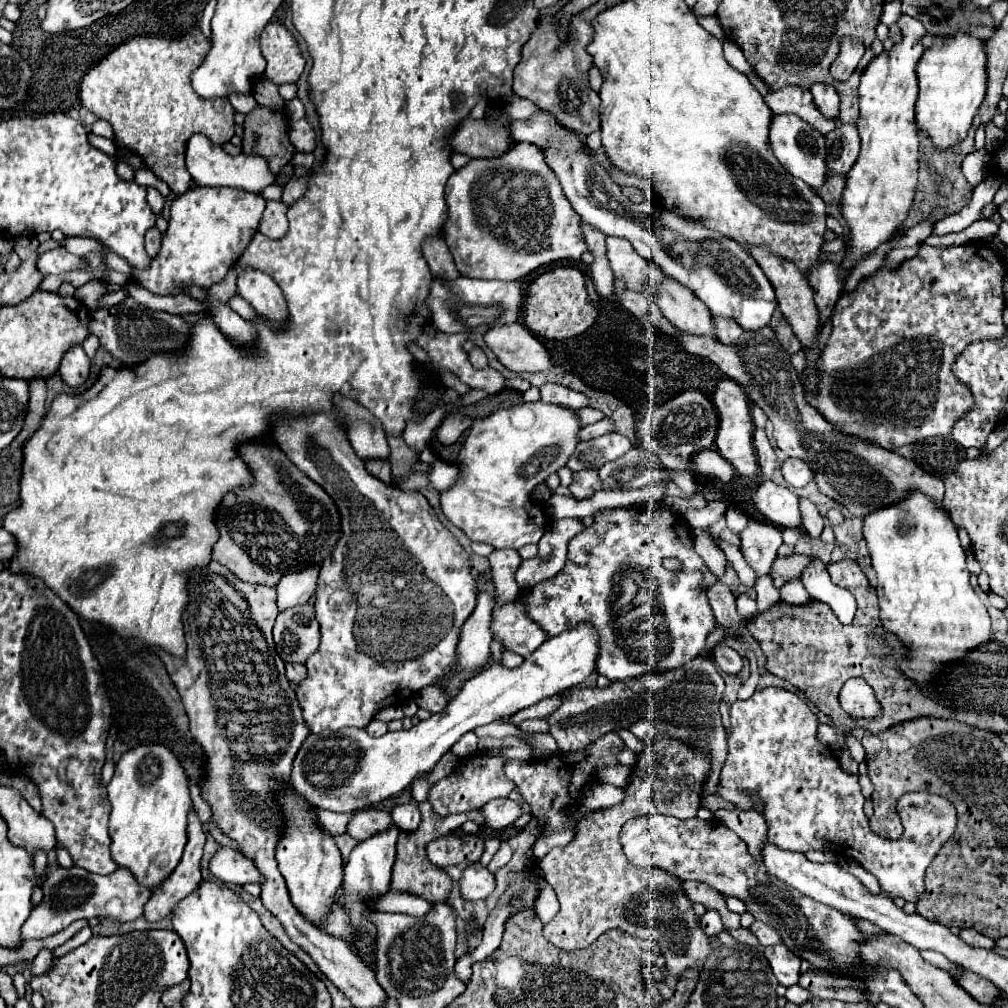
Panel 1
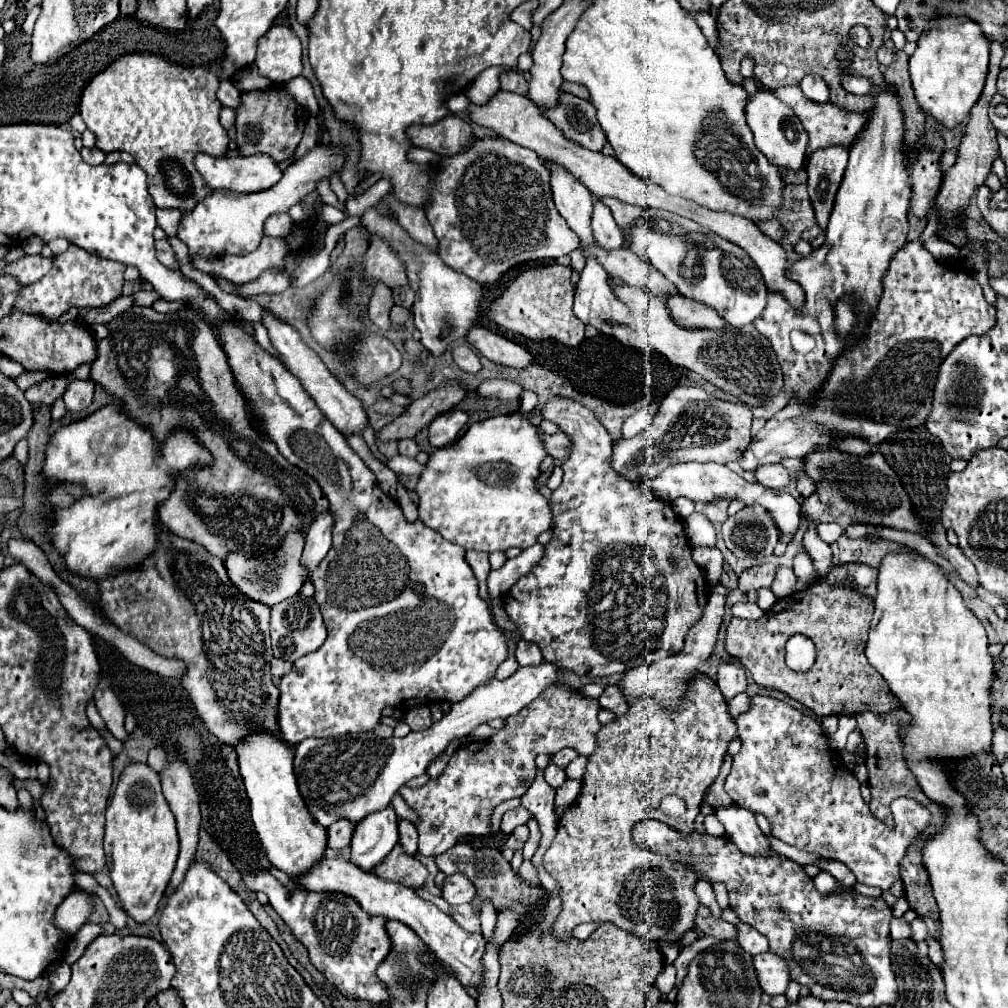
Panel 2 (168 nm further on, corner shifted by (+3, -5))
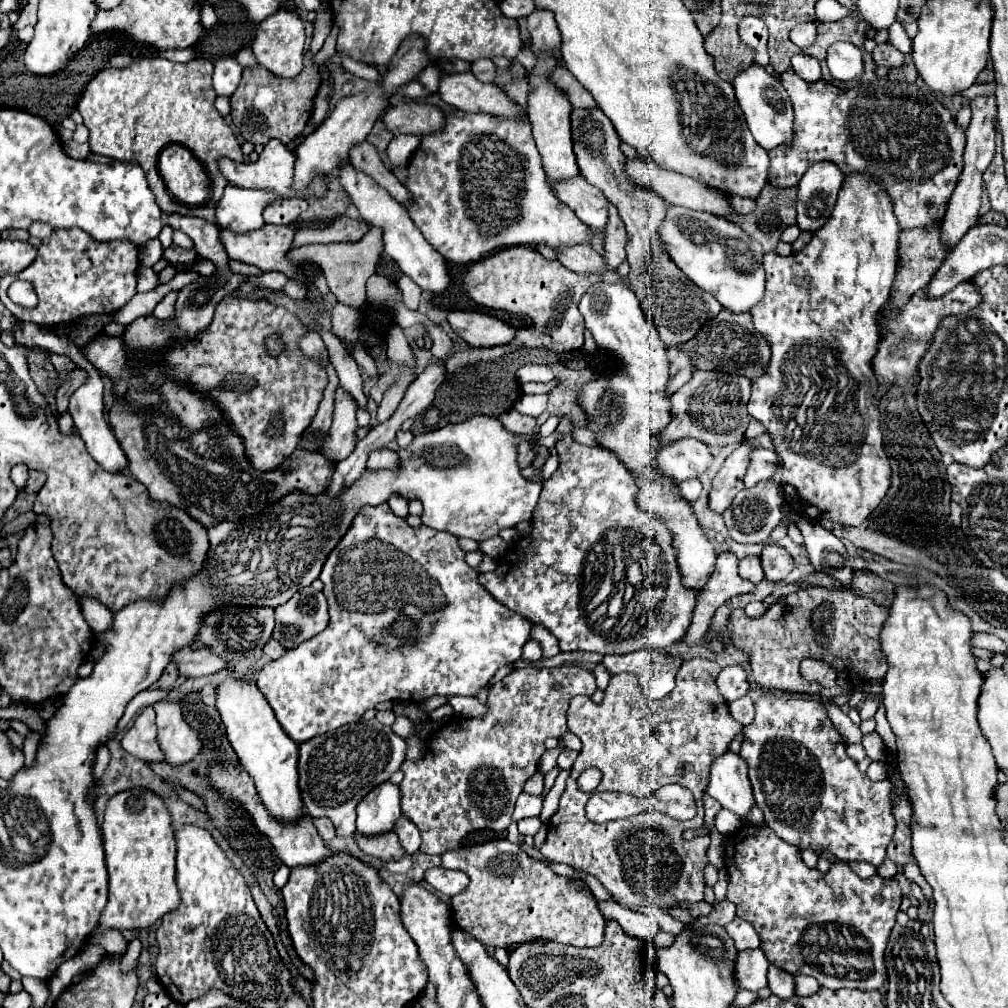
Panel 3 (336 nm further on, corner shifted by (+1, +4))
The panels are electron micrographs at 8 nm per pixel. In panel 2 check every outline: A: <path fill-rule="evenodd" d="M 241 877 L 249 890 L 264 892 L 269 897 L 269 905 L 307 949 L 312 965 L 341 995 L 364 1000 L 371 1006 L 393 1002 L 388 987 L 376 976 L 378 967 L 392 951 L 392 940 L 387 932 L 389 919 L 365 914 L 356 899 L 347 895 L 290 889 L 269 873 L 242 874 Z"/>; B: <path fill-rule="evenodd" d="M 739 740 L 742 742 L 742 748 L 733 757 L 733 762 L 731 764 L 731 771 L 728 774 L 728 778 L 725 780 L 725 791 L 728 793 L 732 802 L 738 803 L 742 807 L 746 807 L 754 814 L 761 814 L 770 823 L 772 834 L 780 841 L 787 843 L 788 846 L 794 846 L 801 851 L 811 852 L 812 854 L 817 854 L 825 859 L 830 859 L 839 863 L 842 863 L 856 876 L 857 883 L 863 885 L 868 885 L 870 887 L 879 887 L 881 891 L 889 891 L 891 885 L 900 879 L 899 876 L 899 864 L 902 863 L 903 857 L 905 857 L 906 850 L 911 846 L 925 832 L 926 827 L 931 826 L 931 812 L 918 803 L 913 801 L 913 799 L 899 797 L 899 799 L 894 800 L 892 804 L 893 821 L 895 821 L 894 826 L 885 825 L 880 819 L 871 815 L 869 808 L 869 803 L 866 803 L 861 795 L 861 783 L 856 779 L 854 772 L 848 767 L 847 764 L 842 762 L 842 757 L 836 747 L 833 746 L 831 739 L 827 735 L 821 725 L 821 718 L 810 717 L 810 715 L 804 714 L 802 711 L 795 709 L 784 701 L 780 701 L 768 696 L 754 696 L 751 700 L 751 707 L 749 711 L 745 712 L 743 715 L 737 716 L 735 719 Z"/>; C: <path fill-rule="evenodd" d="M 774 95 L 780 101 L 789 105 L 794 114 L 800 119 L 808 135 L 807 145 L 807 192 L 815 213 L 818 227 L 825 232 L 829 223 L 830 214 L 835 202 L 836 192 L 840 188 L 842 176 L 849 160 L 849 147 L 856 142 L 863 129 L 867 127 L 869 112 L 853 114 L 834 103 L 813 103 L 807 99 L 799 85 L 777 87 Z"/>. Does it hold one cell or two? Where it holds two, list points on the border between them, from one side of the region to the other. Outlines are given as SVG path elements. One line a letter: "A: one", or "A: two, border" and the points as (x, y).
A: one
B: one
C: two, border (848, 148), (841, 145), (832, 145), (815, 150), (807, 158)

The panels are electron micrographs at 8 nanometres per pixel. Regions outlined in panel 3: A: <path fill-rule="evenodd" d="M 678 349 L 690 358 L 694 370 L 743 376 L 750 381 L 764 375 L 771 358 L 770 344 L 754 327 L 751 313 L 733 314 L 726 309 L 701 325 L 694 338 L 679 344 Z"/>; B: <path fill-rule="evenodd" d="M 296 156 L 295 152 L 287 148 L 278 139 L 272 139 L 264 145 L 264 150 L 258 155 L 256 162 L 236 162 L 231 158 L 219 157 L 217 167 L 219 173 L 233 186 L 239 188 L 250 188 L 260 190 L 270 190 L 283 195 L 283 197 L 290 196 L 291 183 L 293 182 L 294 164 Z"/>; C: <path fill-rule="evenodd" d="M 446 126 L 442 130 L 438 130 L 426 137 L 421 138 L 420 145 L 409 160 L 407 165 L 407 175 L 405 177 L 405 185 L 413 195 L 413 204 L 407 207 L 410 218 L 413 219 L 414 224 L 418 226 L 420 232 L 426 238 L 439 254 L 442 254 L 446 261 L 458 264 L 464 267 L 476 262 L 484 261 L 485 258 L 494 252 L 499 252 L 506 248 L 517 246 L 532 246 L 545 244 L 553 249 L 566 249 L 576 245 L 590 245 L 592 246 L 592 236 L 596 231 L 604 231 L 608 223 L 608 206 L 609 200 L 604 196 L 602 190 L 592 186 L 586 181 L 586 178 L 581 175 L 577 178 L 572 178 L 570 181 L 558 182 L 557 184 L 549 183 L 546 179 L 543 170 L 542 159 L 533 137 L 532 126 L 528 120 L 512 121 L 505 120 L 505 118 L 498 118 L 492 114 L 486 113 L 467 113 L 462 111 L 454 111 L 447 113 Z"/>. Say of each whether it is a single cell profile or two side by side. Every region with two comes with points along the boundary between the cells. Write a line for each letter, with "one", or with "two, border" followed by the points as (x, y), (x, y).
A: one
B: one
C: two, border (551, 183), (550, 186), (553, 193), (582, 221), (596, 230)

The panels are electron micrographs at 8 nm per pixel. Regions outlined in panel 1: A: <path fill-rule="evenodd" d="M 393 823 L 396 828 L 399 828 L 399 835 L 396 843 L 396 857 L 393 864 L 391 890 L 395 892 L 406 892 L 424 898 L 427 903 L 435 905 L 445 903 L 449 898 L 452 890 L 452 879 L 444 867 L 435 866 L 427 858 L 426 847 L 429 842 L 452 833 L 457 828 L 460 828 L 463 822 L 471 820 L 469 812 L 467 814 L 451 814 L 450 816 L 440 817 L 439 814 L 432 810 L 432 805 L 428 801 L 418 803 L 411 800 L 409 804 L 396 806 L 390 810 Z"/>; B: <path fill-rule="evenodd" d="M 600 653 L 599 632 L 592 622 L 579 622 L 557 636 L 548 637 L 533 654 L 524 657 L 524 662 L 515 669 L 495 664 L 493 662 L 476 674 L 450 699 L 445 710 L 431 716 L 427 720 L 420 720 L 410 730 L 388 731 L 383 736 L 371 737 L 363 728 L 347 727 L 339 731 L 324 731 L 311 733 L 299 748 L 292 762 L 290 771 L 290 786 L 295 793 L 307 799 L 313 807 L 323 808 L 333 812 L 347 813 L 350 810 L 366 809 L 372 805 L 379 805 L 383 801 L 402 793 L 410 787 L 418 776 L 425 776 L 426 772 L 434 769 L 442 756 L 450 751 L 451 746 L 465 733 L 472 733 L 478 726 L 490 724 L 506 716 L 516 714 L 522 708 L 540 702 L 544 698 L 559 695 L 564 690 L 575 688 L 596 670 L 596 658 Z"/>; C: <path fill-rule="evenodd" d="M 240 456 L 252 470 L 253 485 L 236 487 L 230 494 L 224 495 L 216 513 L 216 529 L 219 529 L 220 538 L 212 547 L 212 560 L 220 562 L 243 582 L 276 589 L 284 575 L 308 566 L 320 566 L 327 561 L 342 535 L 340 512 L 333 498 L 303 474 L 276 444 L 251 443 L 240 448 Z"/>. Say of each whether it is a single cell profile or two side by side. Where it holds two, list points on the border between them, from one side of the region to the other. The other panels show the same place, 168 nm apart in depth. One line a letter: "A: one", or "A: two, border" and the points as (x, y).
A: two, border (418, 803), (420, 822), (412, 831), (400, 830)
B: one
C: one

